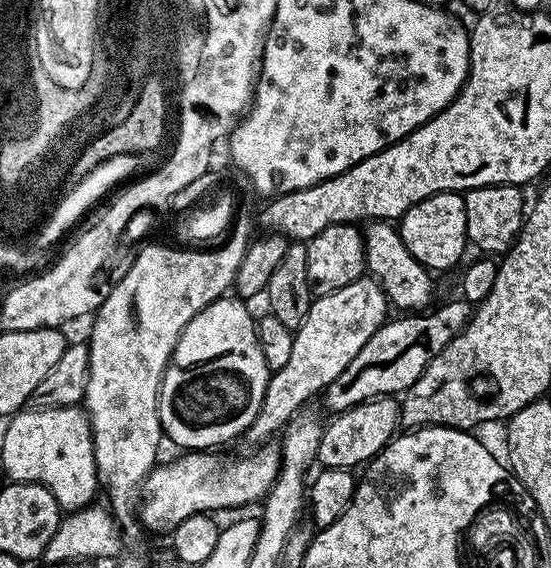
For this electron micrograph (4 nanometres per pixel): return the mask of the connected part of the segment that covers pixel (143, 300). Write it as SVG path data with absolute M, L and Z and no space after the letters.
M238 214L235 222L232 224L231 230L228 232L227 240L222 247L210 246L210 251L193 251L197 249L182 249L180 246L164 247L161 243L146 242L146 247L138 253L133 259L133 264L125 271L125 276L118 283L114 282L110 289L110 296L103 301L102 305L95 312L97 320L93 323L93 332L87 336L89 344L89 376L87 377L87 389L85 390L85 398L83 400L83 410L89 416L89 428L93 434L93 452L95 453L95 465L97 466L97 482L103 488L103 495L109 498L107 502L108 510L114 519L117 520L117 526L129 539L137 539L143 534L143 528L139 522L139 488L144 483L150 471L153 470L158 462L157 450L163 444L163 432L161 422L159 421L159 409L157 408L157 394L161 388L161 378L165 372L165 366L169 364L169 359L173 355L175 345L181 336L181 330L191 321L191 317L195 317L207 305L211 305L216 299L222 298L226 294L225 290L233 287L233 278L239 269L239 261L243 261L243 253L249 248L251 242L251 234L249 235L249 219L245 215Z

